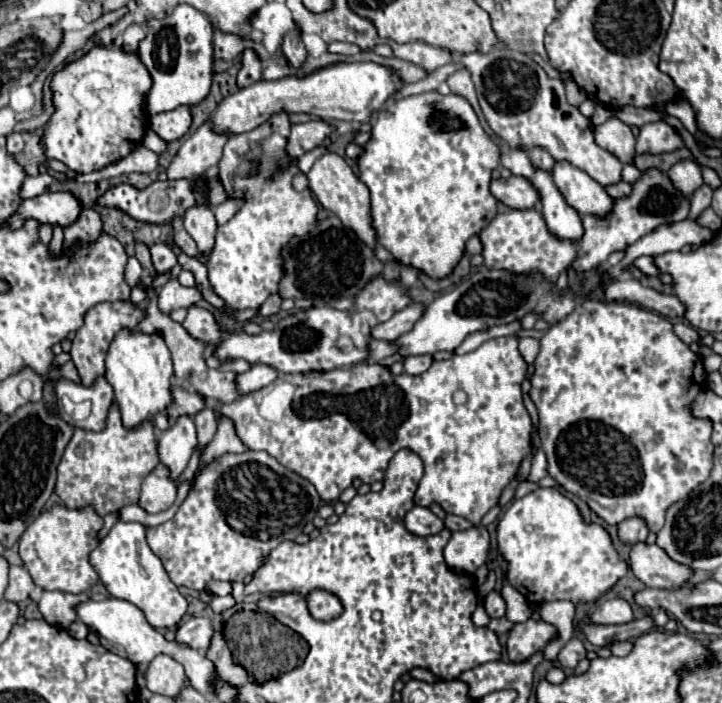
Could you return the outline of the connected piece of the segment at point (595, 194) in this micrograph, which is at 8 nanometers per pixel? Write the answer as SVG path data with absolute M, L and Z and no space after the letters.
M555 161L553 181L569 205L573 205L581 215L605 215L613 207L613 199L605 193L605 189L583 169L573 167L567 161Z

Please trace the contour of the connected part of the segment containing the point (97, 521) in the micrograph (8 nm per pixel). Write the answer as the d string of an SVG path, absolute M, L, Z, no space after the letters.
M53 503L51 509L43 511L21 535L19 555L27 565L33 581L49 591L85 593L97 581L97 571L89 563L89 553L97 547L97 533L103 527L103 517L95 513L91 505L81 509L69 509L63 503Z

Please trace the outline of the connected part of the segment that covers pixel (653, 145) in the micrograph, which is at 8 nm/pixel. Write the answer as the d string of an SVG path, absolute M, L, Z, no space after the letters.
M657 121L657 123L647 123L641 127L635 151L637 153L663 153L663 151L675 151L679 147L683 147L683 141L677 135L677 131L665 121Z

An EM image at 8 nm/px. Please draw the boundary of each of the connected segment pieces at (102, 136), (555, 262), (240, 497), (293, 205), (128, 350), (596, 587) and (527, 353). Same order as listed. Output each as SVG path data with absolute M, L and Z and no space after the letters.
M95 43L89 53L81 59L67 63L63 69L53 73L51 91L53 91L53 115L45 127L41 137L41 145L45 147L45 155L65 163L69 169L77 173L93 173L101 171L109 163L115 163L129 155L137 145L141 145L145 137L145 129L149 127L145 103L151 89L151 75L141 65L137 53L125 51L121 45L99 45Z
M509 209L505 213L499 213L479 233L479 239L483 243L483 257L487 267L509 269L513 273L539 271L545 273L549 281L557 281L561 269L567 269L567 265L575 257L573 241L557 241L555 237L549 237L549 231L545 229L545 221L541 213L535 209Z
M245 451L245 453L241 453L241 455L225 453L225 455L221 455L215 463L211 463L209 467L205 467L205 469L197 475L189 497L183 501L183 505L179 507L179 511L175 513L173 519L169 519L169 521L165 521L165 523L161 523L161 525L157 525L157 527L149 527L149 529L147 529L147 543L149 543L151 551L161 559L161 563L163 563L167 575L171 577L171 581L173 581L177 587L203 589L209 581L243 581L247 575L253 575L253 573L267 561L269 553L271 553L279 543L283 543L285 539L295 539L299 533L303 533L303 527L305 527L309 521L313 521L313 517L317 515L319 507L321 507L321 497L319 497L319 493L315 491L315 487L313 487L307 479L303 479L301 475L297 475L297 473L285 469L285 467L283 467L277 459L273 459L269 453L265 453L265 451Z
M279 113L277 117L271 117L265 121L265 125L259 125L257 129L249 133L231 135L229 141L223 147L223 157L219 161L219 181L225 187L225 193L229 199L243 199L243 205L237 209L233 219L229 219L225 225L217 227L215 245L205 261L209 271L209 285L219 295L227 307L231 309L249 309L249 307L261 307L263 301L277 293L279 279L283 277L283 247L293 239L309 233L317 225L317 211L319 205L311 197L311 191L297 191L293 189L291 181L299 173L297 165L291 165L293 157L287 155L285 145L289 139L289 117L285 113Z
M121 329L109 345L105 369L105 379L115 391L115 399L119 403L125 427L133 427L145 419L153 419L153 413L157 413L157 409L165 409L165 405L169 405L173 363L161 335L147 335L139 329Z
M537 489L521 499L515 499L503 513L497 525L497 543L503 557L509 561L509 583L531 603L541 605L543 601L569 599L575 605L595 601L607 593L619 579L627 575L627 563L621 559L613 545L611 535L599 523L587 523L577 505L559 493L559 489Z
M533 337L519 339L519 351L521 351L523 359L527 359L529 363L533 363L533 357L537 355L537 345L539 345L539 341L533 339Z

